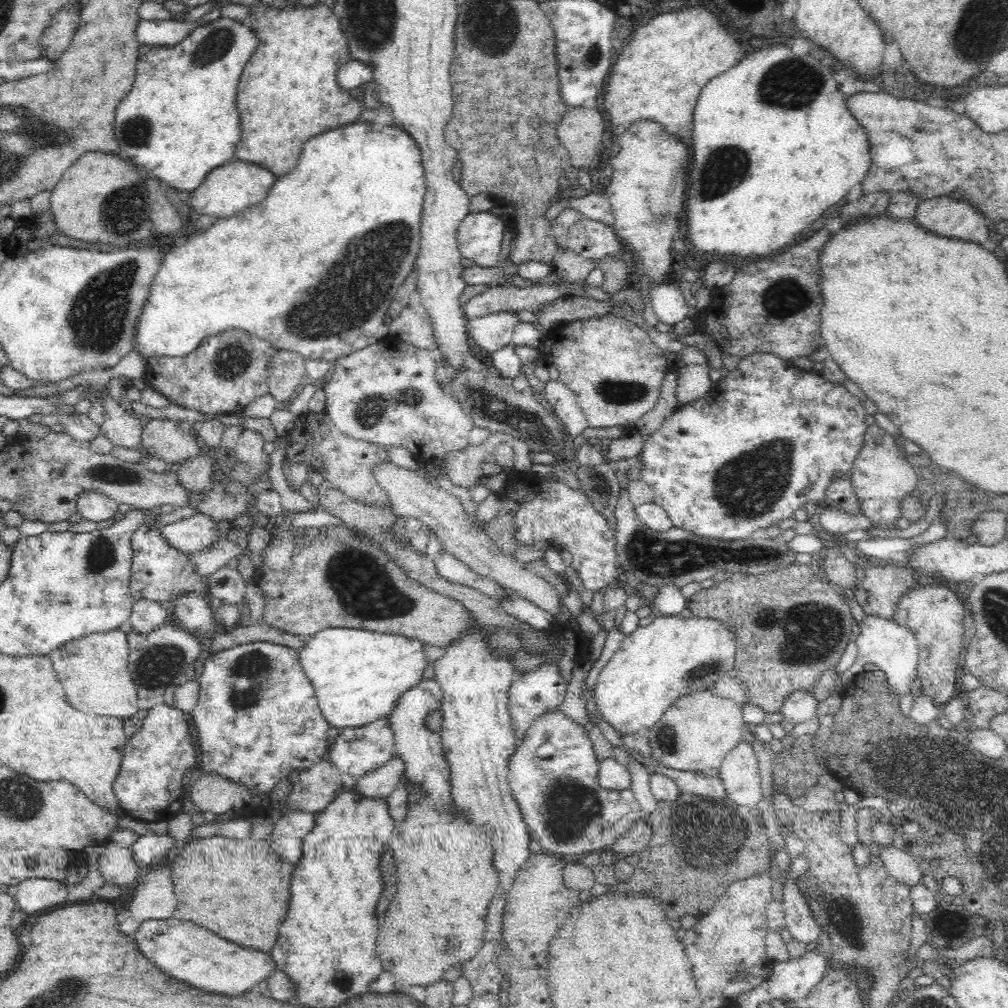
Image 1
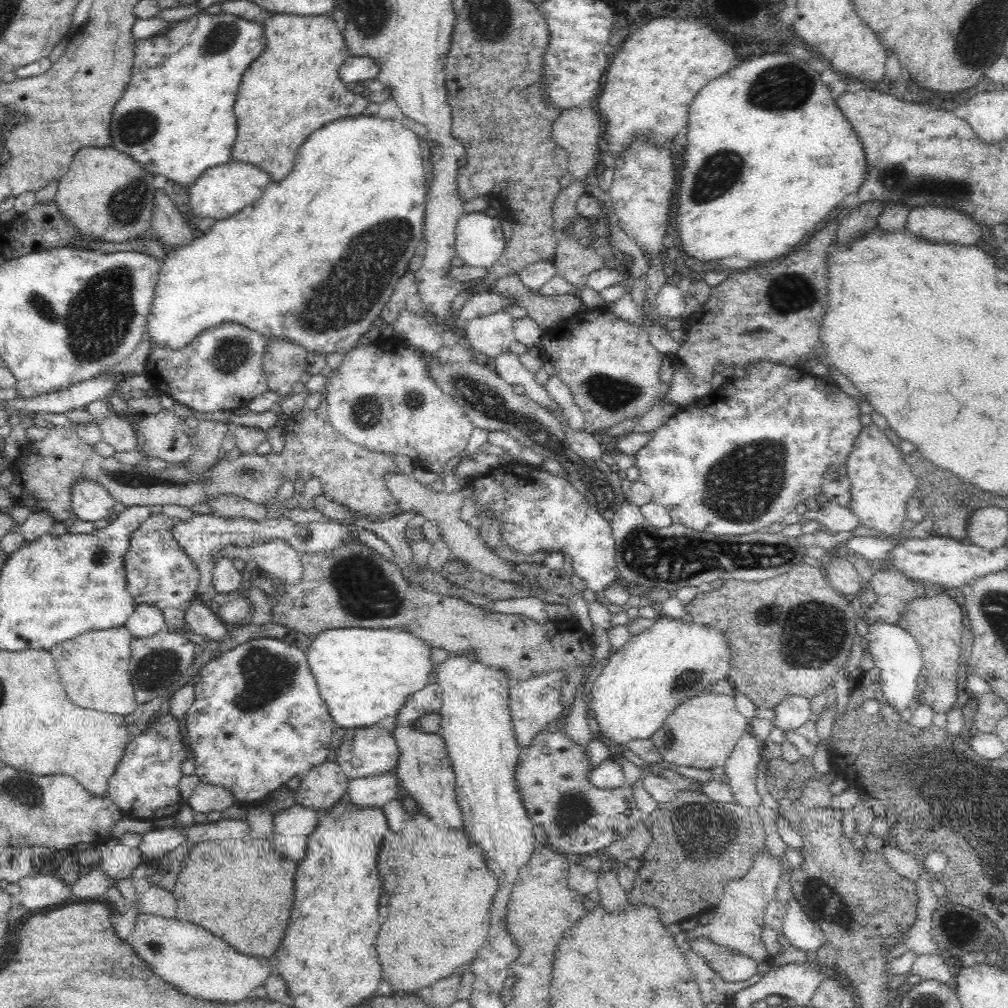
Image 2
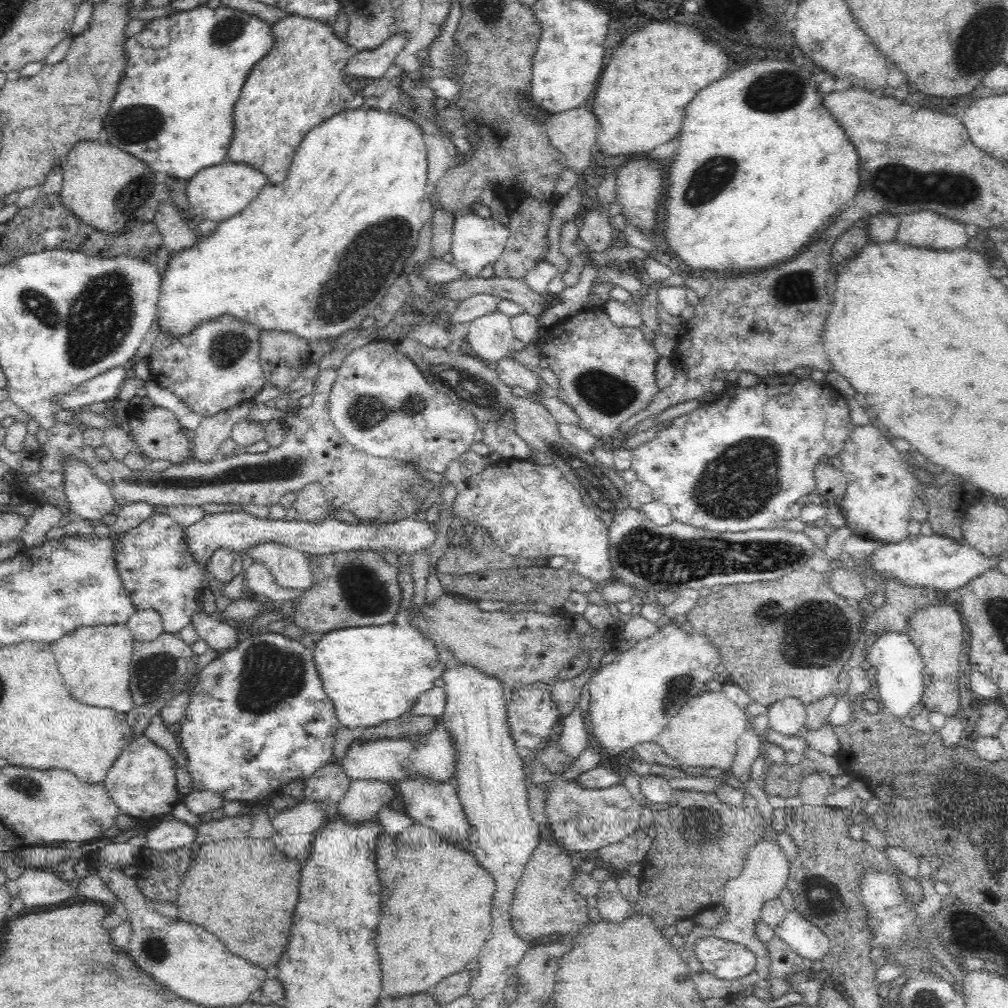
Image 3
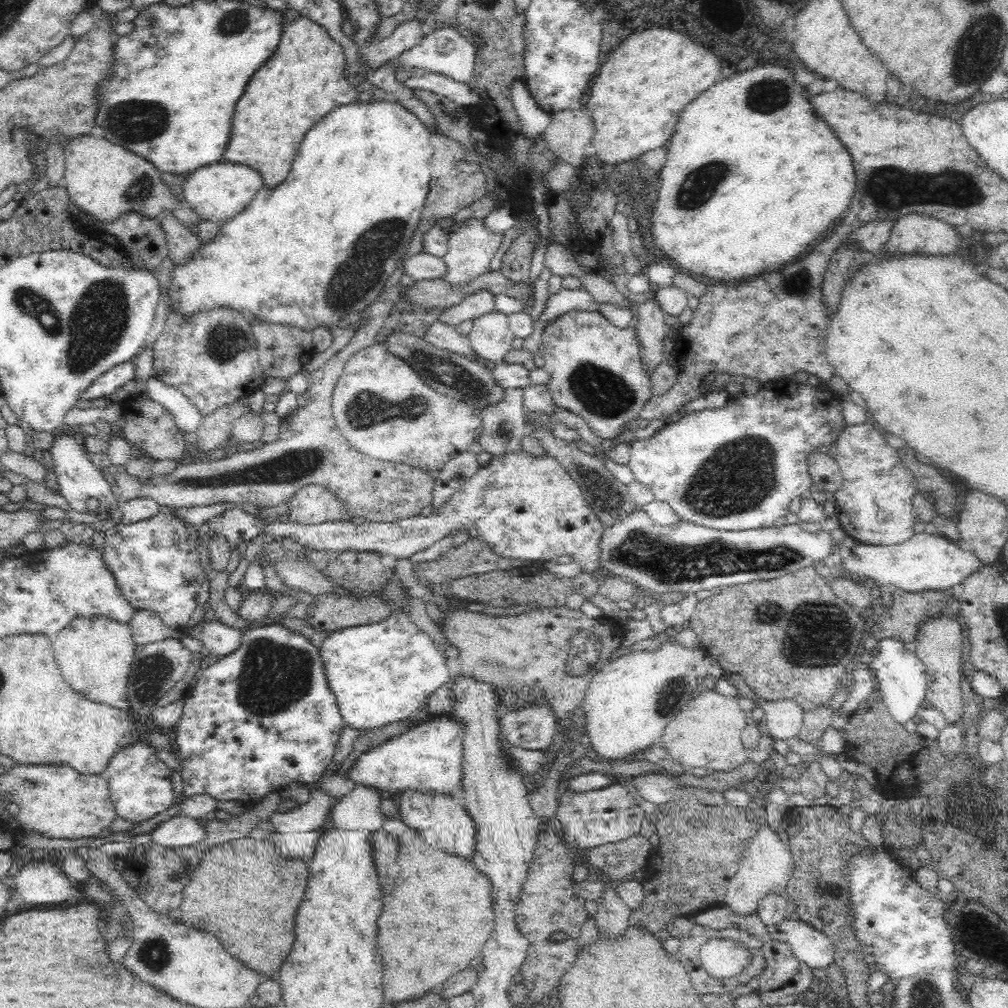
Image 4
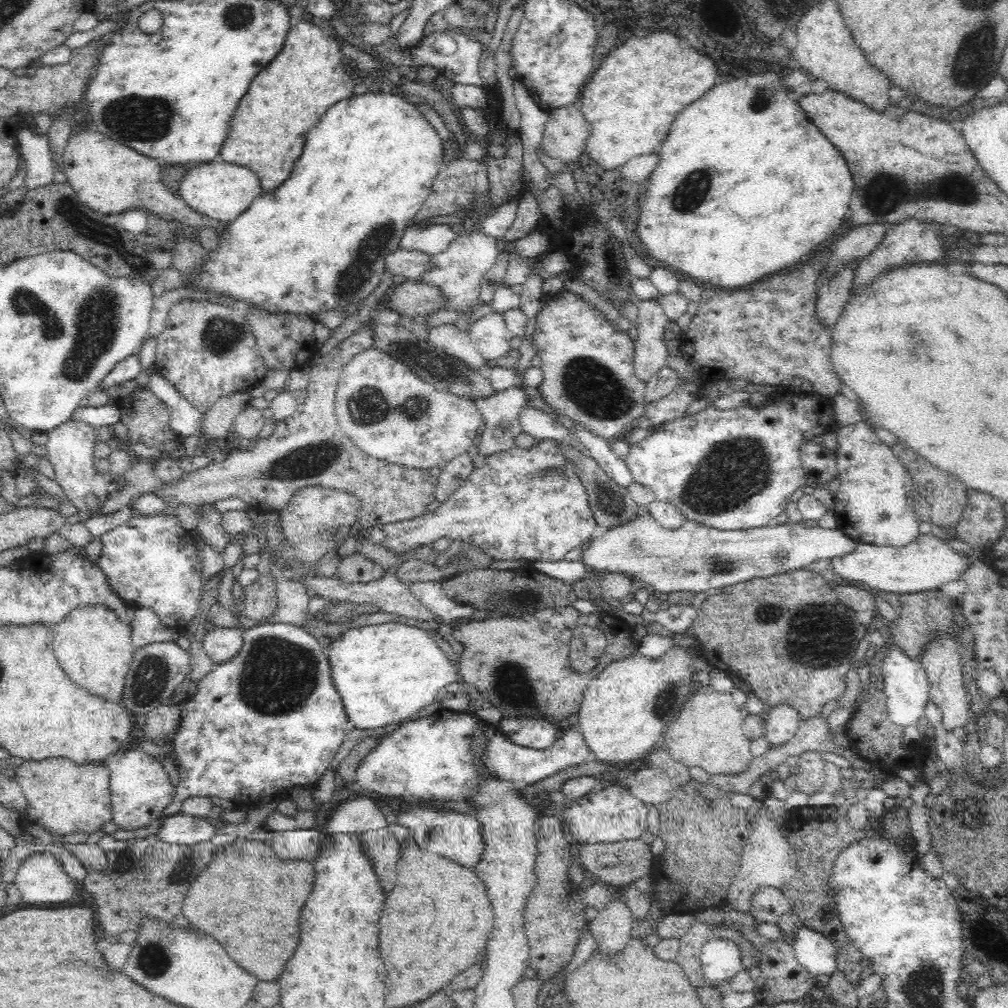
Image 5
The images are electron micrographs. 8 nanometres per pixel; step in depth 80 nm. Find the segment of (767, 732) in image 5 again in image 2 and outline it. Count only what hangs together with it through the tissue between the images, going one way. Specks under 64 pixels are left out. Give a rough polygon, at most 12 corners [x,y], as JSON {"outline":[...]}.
{"outline":[[790,695],[772,708],[773,726],[795,731],[810,719],[813,703]]}

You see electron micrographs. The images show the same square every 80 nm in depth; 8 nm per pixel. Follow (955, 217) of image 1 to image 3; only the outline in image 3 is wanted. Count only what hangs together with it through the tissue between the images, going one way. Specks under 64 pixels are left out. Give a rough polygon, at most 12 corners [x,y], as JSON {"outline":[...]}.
{"outline":[[930,210],[902,213],[894,241],[966,246],[971,228]]}

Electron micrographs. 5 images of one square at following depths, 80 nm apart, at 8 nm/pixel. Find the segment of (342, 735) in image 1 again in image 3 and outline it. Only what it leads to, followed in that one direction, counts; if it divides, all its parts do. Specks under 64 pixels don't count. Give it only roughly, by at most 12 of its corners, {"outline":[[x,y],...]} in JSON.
{"outline":[[453,738],[353,740],[339,762],[351,781],[424,777],[456,786]]}

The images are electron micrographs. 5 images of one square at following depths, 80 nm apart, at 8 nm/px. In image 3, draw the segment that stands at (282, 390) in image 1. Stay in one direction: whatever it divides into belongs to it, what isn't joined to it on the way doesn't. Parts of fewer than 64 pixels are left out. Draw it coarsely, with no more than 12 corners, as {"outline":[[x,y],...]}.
{"outline":[[261,330],[259,361],[285,393],[312,361],[309,341]]}

